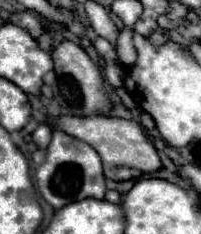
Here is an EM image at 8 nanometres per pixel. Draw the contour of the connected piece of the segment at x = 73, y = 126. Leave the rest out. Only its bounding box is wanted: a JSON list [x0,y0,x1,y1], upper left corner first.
[52,115,162,181]

